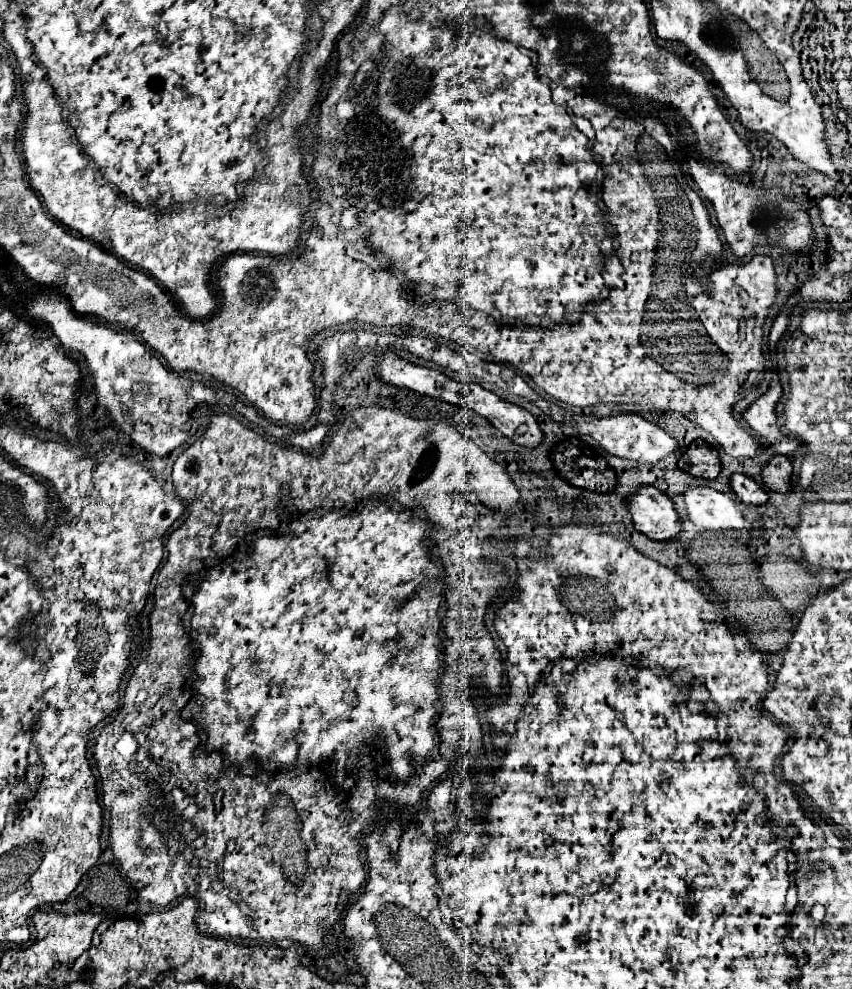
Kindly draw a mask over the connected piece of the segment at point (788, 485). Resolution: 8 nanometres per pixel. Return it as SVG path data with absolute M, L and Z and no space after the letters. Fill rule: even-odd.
M776 455L762 471L762 479L772 491L790 493L792 491L792 461L788 457Z

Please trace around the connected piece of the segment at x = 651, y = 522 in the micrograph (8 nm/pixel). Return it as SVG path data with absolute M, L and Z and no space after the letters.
M640 487L636 495L628 497L628 509L636 531L650 539L670 541L680 533L680 517L672 499L656 487Z

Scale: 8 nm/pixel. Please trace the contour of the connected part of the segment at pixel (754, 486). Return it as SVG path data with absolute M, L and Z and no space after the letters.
M736 473L732 477L730 485L732 485L732 491L736 493L736 497L742 503L748 503L748 505L764 505L764 503L768 503L768 493L748 475Z

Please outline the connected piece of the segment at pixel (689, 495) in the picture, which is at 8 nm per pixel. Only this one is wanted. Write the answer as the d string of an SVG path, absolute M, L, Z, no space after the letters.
M688 487L684 503L690 513L690 521L702 529L744 529L742 505L732 495L710 487Z

